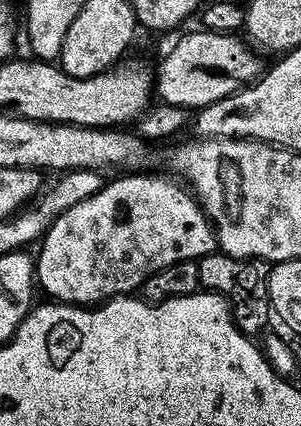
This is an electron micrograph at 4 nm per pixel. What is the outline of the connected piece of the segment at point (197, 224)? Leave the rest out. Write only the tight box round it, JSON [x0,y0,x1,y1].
[35,174,217,306]

